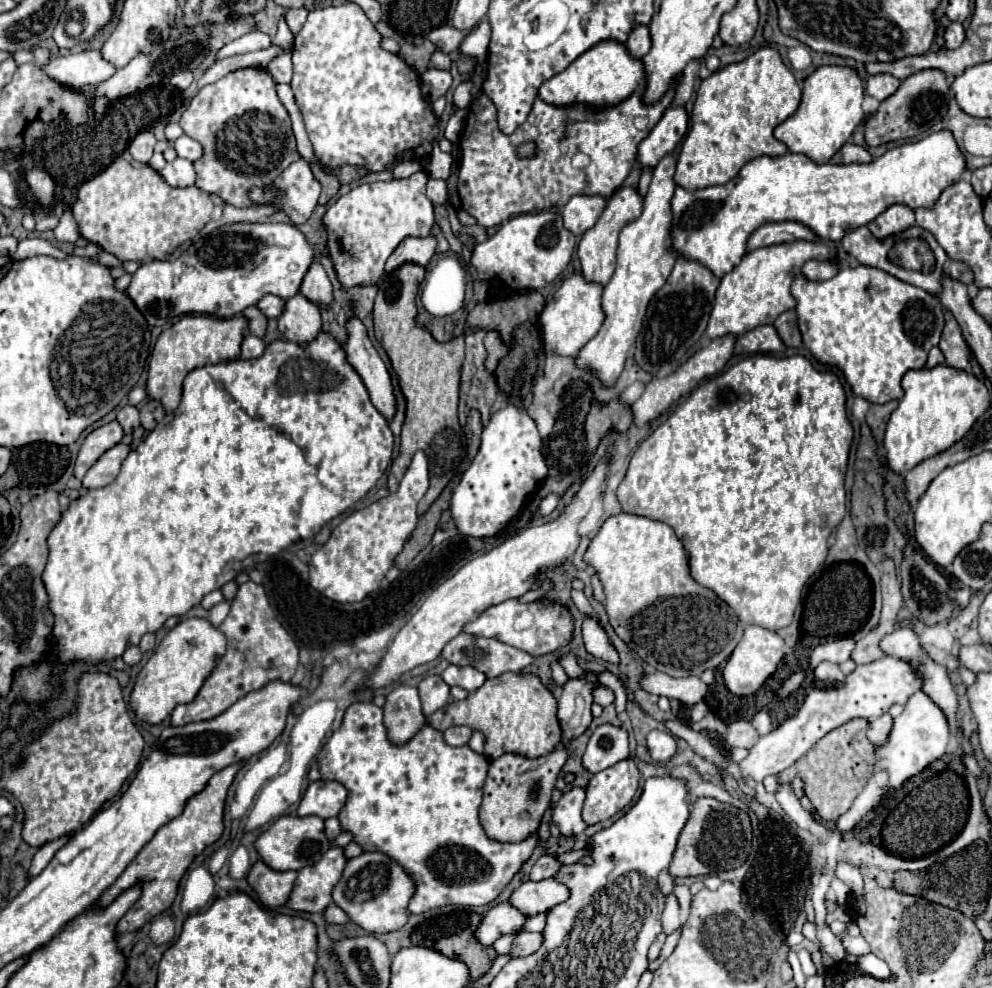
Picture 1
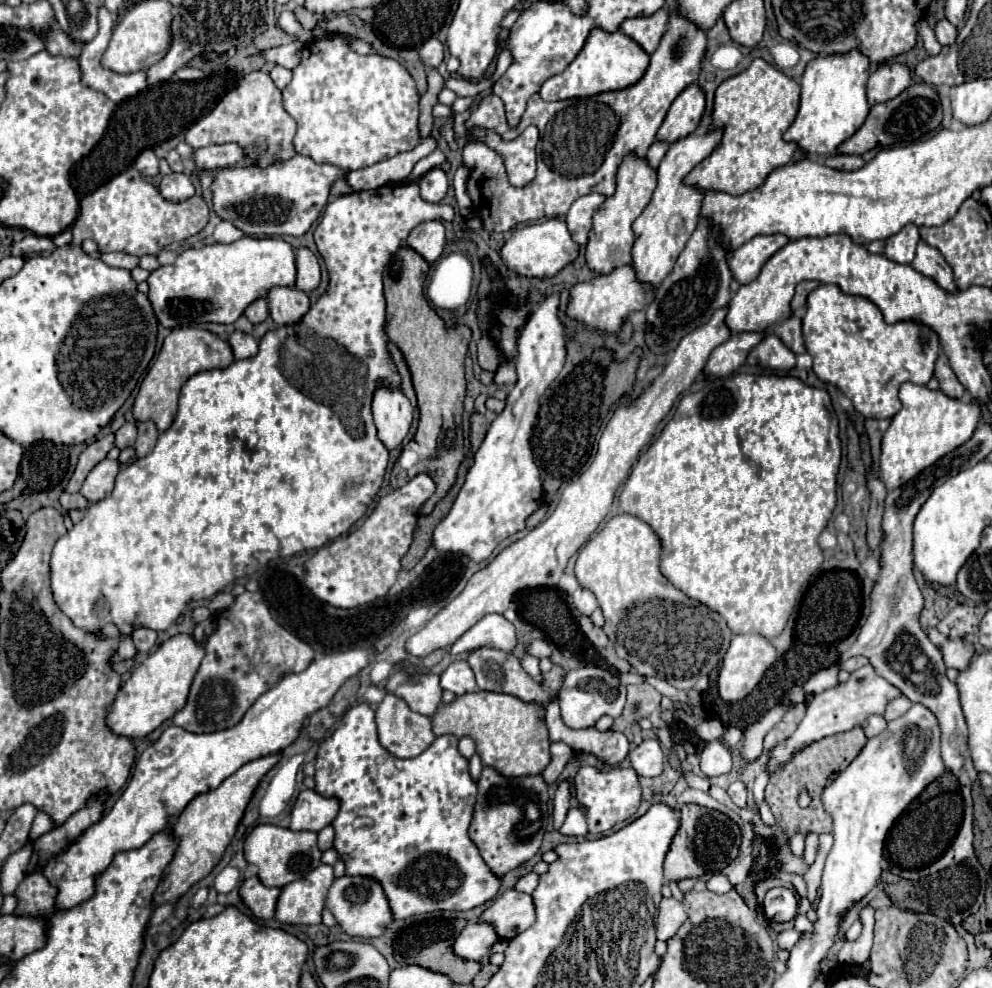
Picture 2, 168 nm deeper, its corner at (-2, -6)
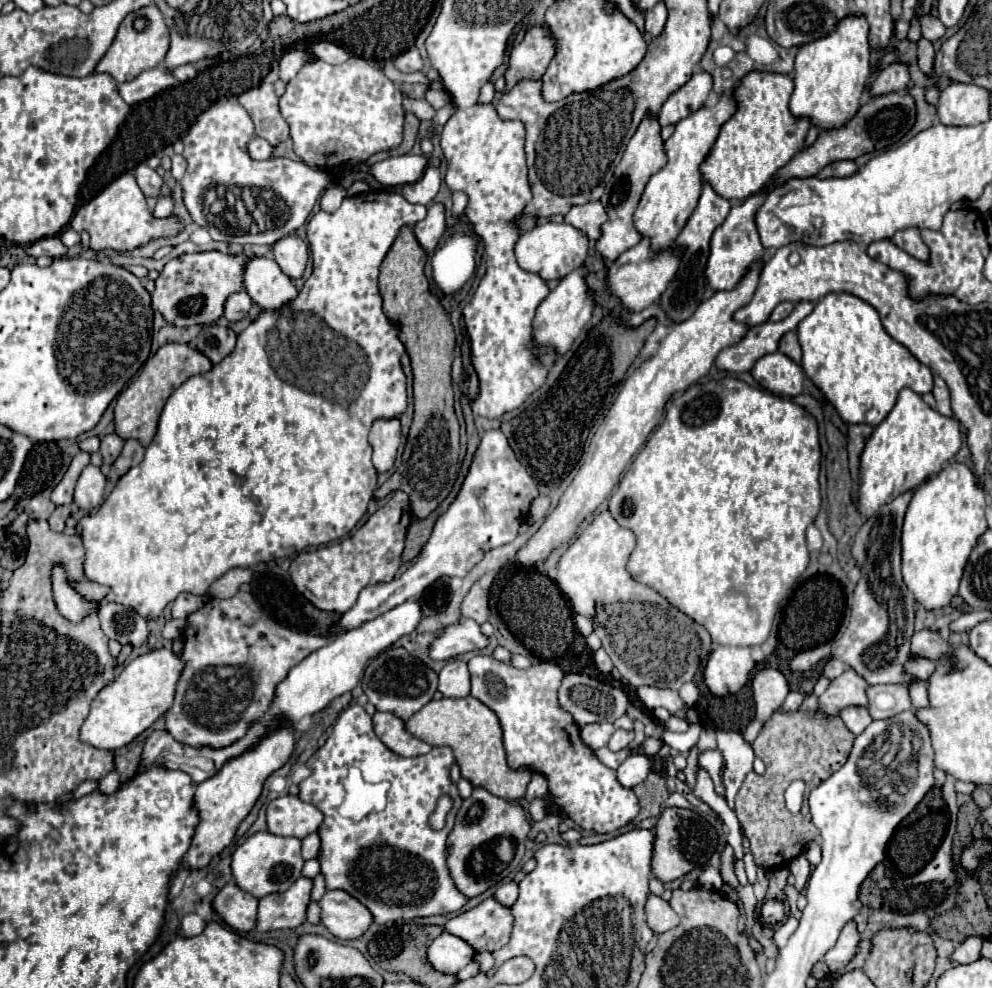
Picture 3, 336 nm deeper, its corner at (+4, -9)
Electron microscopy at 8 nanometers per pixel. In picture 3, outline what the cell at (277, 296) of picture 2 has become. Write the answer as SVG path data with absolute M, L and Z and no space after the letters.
M256 256L246 264L244 288L250 298L268 312L282 308L282 304L288 304L298 296L294 282L278 268L272 258L264 256Z

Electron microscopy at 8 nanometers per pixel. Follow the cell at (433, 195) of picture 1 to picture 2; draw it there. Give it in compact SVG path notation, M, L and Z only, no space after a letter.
M432 169L428 171L420 181L420 197L428 203L440 203L448 191L448 179L442 169Z

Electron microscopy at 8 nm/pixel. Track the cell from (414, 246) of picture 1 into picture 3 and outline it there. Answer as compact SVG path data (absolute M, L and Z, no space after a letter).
M430 204L428 206L428 216L414 226L414 236L420 242L420 246L432 254L434 248L438 246L442 234L444 234L444 206L442 204Z

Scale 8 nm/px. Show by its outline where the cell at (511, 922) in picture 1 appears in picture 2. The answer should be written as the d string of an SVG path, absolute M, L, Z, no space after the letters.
M468 923L458 937L454 939L452 951L460 959L478 961L488 953L488 949L498 941L496 933L492 933L492 925L480 925L480 923Z

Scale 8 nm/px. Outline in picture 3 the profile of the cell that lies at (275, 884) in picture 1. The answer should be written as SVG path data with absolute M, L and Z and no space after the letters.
M228 882L214 898L216 912L238 932L248 932L256 928L258 920L258 898L244 892L234 882Z

